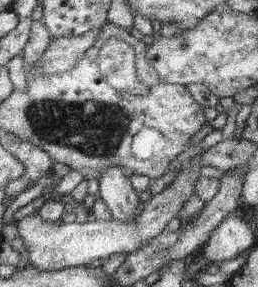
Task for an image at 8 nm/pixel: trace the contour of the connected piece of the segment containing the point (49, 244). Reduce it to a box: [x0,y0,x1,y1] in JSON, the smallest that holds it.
[18,155,202,271]

